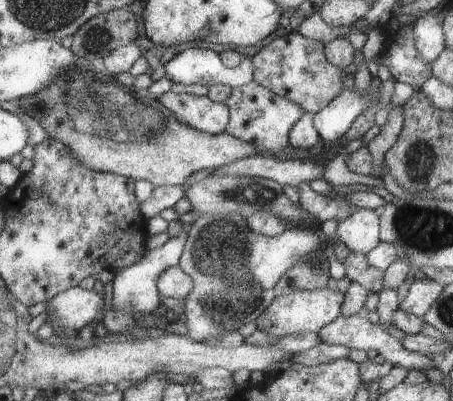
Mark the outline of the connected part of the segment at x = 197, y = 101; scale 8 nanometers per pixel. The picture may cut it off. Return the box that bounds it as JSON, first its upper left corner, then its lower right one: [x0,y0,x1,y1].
[157,91,231,133]

